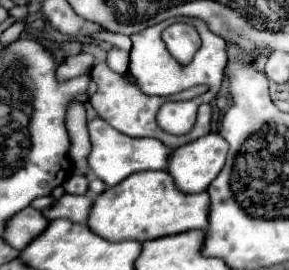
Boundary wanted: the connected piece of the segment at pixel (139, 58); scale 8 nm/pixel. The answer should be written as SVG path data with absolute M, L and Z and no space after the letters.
M176 18L178 22L190 22L196 26L200 38L202 38L202 46L200 50L194 54L194 60L190 62L190 66L182 66L174 56L170 56L170 52L166 50L164 42L162 42L162 30L168 28L172 22L164 20L156 26L150 26L146 30L140 30L136 34L132 34L132 50L130 50L130 68L128 72L136 78L136 84L140 86L140 90L148 92L148 94L156 94L156 96L170 96L170 94L176 94L176 92L182 92L186 88L192 88L192 86L198 86L198 84L204 84L208 86L208 92L200 94L198 100L200 102L210 102L216 98L218 90L220 90L220 84L222 84L222 78L224 78L224 66L226 66L226 42L216 36L214 32L208 30L208 26L202 22L202 20L192 20L192 18Z

